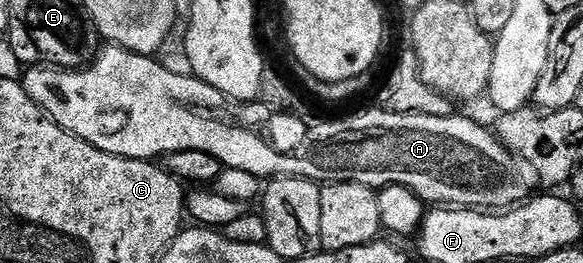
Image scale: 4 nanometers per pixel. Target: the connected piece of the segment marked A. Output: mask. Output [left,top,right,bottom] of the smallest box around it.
[21,44,536,211]

